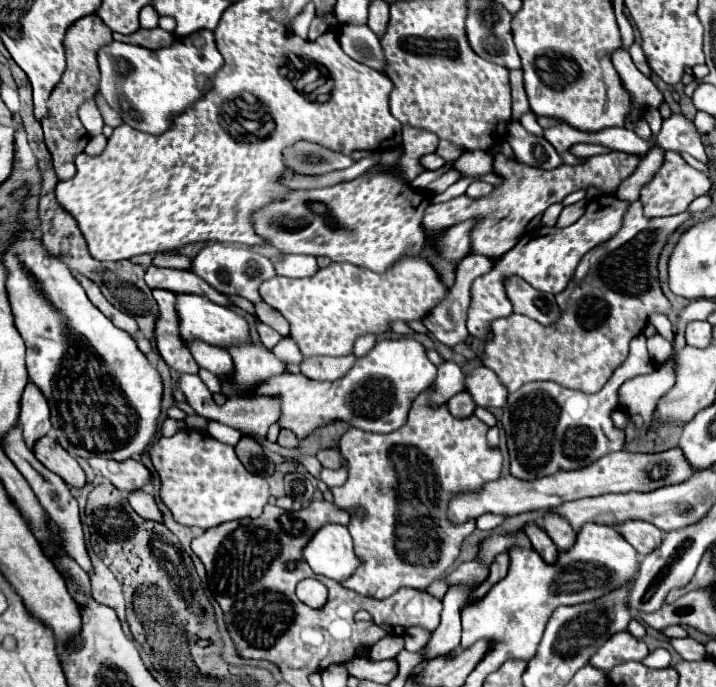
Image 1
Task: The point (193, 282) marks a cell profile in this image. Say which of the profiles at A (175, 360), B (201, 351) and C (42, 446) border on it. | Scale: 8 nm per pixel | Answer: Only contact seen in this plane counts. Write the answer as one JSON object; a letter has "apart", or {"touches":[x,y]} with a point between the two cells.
{"A":{"touches":[165,290]},"B":"apart","C":"apart"}

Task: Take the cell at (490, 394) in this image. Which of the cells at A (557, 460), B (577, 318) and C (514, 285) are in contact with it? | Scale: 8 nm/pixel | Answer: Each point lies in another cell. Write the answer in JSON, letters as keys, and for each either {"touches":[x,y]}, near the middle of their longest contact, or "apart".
{"A":{"touches":[506,399]},"B":{"touches":[497,377]},"C":"apart"}

